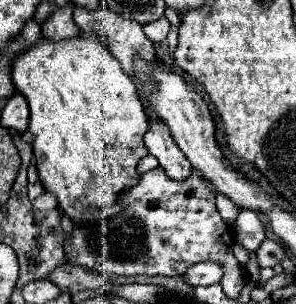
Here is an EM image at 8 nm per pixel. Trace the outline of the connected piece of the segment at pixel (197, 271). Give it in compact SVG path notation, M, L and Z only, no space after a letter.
M197 263L185 271L185 277L191 285L217 285L223 279L225 269L219 263Z

